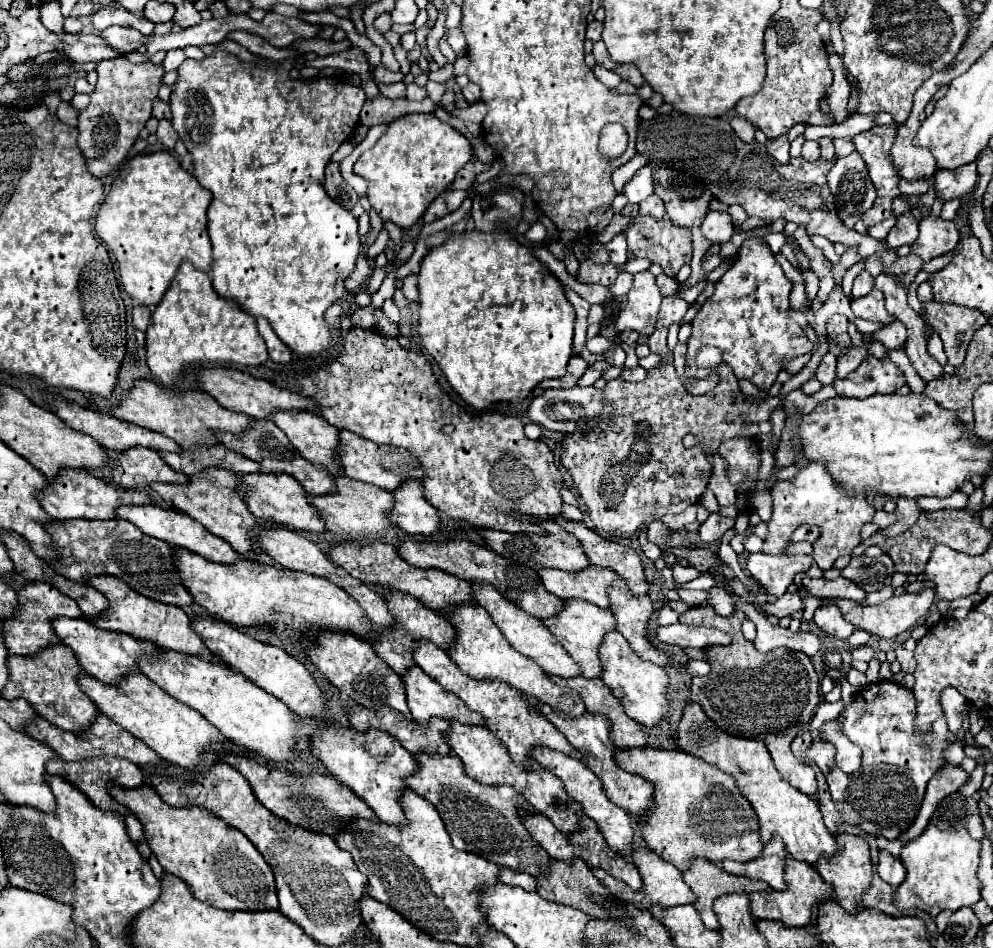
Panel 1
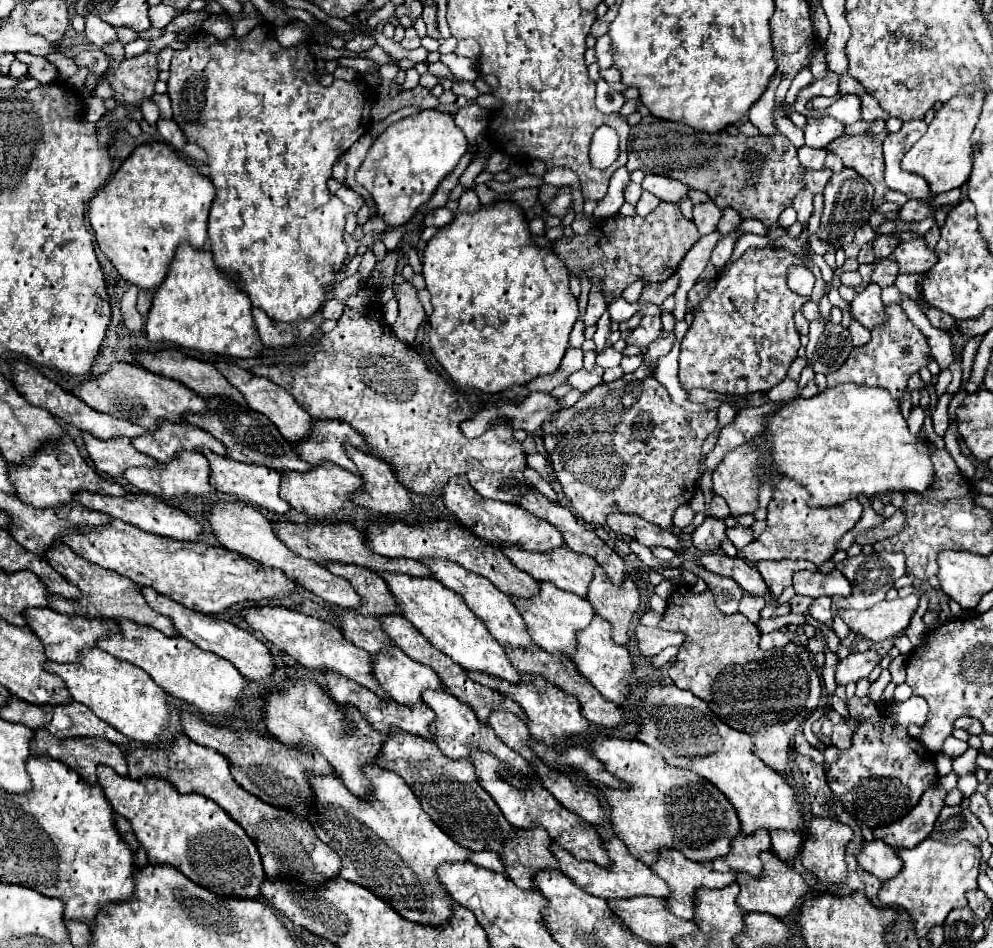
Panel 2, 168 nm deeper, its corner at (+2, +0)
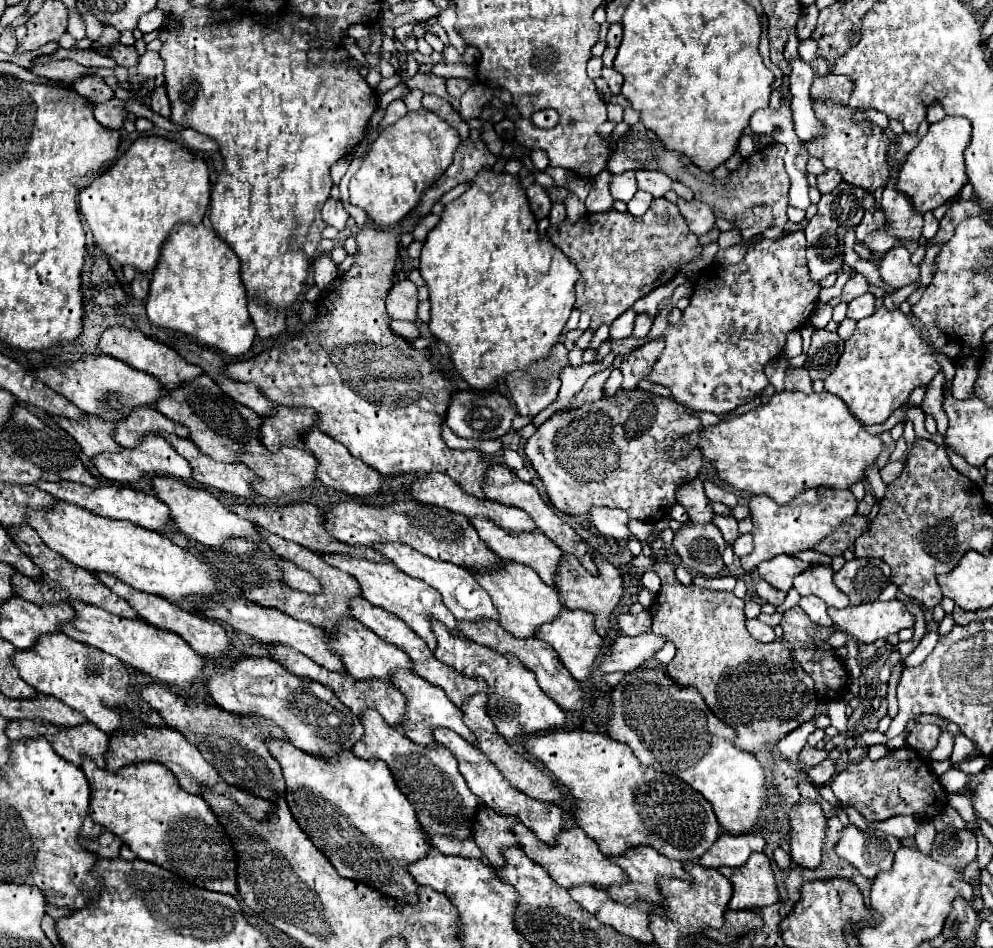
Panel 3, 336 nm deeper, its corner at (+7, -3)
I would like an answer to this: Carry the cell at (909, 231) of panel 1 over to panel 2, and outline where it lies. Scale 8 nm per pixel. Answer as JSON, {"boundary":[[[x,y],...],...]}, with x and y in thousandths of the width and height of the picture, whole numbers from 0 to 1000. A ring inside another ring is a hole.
{"boundary":[[[873,301],[855,322],[857,334],[865,339],[873,347],[885,345],[893,334],[891,334],[891,322],[887,318],[887,303],[883,301]]]}

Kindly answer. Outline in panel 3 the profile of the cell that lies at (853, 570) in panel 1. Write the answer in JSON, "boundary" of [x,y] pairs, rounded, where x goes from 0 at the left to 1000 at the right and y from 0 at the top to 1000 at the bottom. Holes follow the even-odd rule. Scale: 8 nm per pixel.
{"boundary":[[[860,589],[840,605],[840,616],[856,631],[858,639],[880,635],[896,616],[896,597],[882,589]]]}

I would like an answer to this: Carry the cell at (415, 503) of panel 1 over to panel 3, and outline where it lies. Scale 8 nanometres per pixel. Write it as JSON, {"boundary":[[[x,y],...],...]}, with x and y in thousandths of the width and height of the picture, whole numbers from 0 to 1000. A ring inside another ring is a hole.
{"boundary":[[[314,451],[314,456],[310,456],[308,464],[310,464],[310,473],[314,475],[318,485],[322,487],[320,504],[324,506],[324,511],[328,515],[336,515],[340,519],[348,519],[348,521],[359,523],[359,525],[373,525],[373,523],[381,523],[383,521],[385,502],[379,496],[375,496],[371,489],[367,489],[365,485],[354,481],[350,477],[350,473],[346,473],[342,466],[334,464],[330,458],[322,456],[320,451]]]}

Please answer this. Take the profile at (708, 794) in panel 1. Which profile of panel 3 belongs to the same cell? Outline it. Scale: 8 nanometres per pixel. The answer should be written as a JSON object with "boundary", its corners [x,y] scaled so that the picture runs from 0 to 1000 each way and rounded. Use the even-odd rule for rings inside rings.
{"boundary":[[[554,772],[554,774],[544,774],[544,776],[534,776],[528,781],[528,787],[534,795],[538,795],[558,819],[560,823],[572,833],[572,838],[576,838],[576,844],[578,844],[578,850],[582,852],[580,854],[580,867],[584,873],[588,873],[588,878],[592,882],[596,882],[602,890],[604,890],[604,897],[610,901],[610,903],[626,903],[630,901],[634,895],[640,895],[640,892],[647,892],[647,890],[653,890],[657,895],[661,895],[665,901],[673,903],[675,907],[685,907],[685,909],[695,909],[695,907],[703,907],[705,903],[709,903],[709,899],[723,886],[725,882],[725,869],[723,869],[723,863],[715,850],[715,846],[703,835],[699,833],[697,829],[693,829],[689,823],[685,823],[683,819],[675,819],[675,816],[667,816],[667,814],[661,814],[649,806],[645,806],[645,802],[634,793],[634,789],[626,783],[620,783],[608,774],[600,774],[600,772]]]}

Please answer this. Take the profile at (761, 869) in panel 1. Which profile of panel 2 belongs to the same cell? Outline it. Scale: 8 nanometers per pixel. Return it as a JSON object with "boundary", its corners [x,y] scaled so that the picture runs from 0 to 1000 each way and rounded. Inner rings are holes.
{"boundary":[[[764,874],[758,881],[742,881],[734,896],[734,904],[722,904],[716,910],[720,919],[750,919],[764,923],[768,919],[764,900],[776,896],[776,883],[770,874]]]}

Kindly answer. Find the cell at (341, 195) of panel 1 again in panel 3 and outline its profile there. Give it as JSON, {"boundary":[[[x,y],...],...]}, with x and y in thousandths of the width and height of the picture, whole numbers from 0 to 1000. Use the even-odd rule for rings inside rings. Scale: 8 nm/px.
{"boundary":[[[330,211],[324,219],[324,228],[326,228],[328,236],[332,236],[340,243],[344,243],[348,238],[348,232],[350,232],[350,224],[346,222],[342,211]]]}

